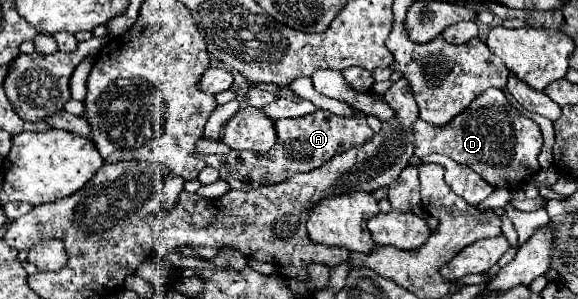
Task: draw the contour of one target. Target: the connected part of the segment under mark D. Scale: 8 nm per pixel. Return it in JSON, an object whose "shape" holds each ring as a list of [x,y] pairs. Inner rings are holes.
{"shape":[[[486,89],[480,93],[458,117],[450,123],[436,127],[426,121],[414,123],[414,137],[418,157],[440,153],[448,155],[460,165],[468,165],[480,177],[484,177],[494,187],[512,189],[510,177],[532,177],[540,171],[538,155],[542,149],[542,131],[536,121],[522,115],[504,95],[502,89]]]}

